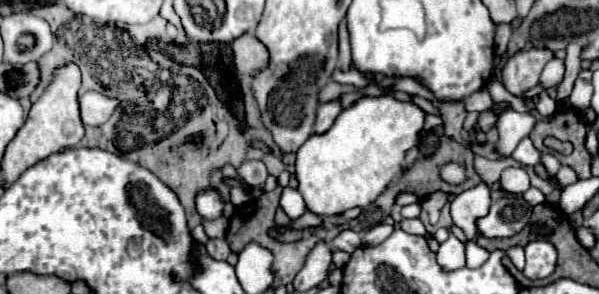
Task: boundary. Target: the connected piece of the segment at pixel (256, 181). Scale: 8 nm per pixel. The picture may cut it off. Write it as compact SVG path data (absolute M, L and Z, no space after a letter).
M248 160L248 162L244 162L244 164L238 168L238 174L240 174L242 180L244 180L246 184L250 184L252 188L264 190L264 182L266 182L266 178L268 178L268 172L266 172L264 162L260 162L260 160Z

